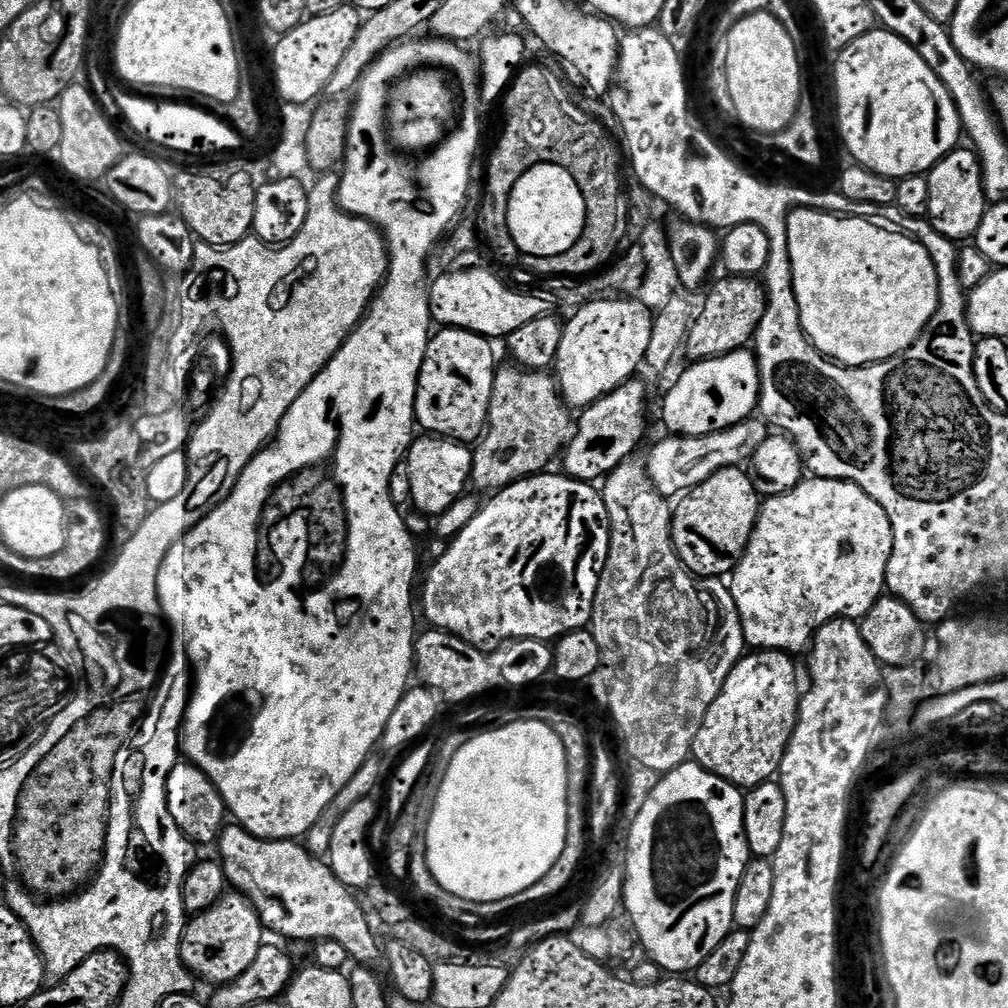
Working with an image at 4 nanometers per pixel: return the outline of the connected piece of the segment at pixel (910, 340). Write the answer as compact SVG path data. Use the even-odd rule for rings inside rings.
M797 205L788 212L787 248L800 325L812 345L833 363L863 368L893 361L917 341L937 312L937 268L929 251L911 236L865 219Z

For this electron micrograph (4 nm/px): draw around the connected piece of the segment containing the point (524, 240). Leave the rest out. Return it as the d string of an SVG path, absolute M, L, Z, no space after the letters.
M535 165L522 174L510 194L508 226L513 242L524 256L566 254L584 229L586 202L578 182L560 165Z

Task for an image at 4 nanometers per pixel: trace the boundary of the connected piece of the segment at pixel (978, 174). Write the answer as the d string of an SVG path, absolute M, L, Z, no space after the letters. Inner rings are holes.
M968 146L956 147L946 158L933 166L931 172L927 173L927 178L930 182L930 210L926 217L928 223L947 240L971 241L978 226L982 226L982 218L990 203L984 195L984 174L975 151Z

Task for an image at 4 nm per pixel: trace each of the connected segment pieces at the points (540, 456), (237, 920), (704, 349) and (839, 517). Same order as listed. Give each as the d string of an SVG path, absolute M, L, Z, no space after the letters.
M511 366L501 367L494 378L494 390L490 398L488 426L480 437L472 454L471 487L477 493L495 494L502 488L509 488L514 482L525 480L527 476L539 476L552 459L559 457L567 448L576 433L573 409L564 403L560 385L547 371L530 372L526 368Z
M225 894L215 907L193 915L185 923L180 957L193 977L200 979L201 976L212 986L221 986L245 974L265 943L266 929L255 906L242 895Z
M729 275L726 280L720 280L712 288L712 293L704 300L704 309L699 309L698 315L693 319L692 328L688 332L686 352L692 355L693 361L713 360L715 356L725 356L731 352L747 349L753 343L758 326L768 305L766 289L759 279L747 276Z
M806 478L801 481L800 485L794 490L787 492L782 496L769 496L760 505L760 518L756 523L756 529L750 542L748 549L744 552L743 559L736 566L735 572L730 577L730 587L732 589L732 597L738 606L738 614L742 622L742 630L744 631L744 643L749 649L763 650L766 652L786 652L789 654L797 654L811 645L816 631L823 624L828 624L831 620L855 620L863 621L868 615L868 611L882 599L886 592L886 581L888 578L888 563L892 557L892 527L890 526L890 518L886 514L886 510L882 510L882 506L878 506L878 502L874 502L874 498L870 498L870 494L866 494L866 490L862 490L856 484L850 483L848 480L822 480L819 478Z

